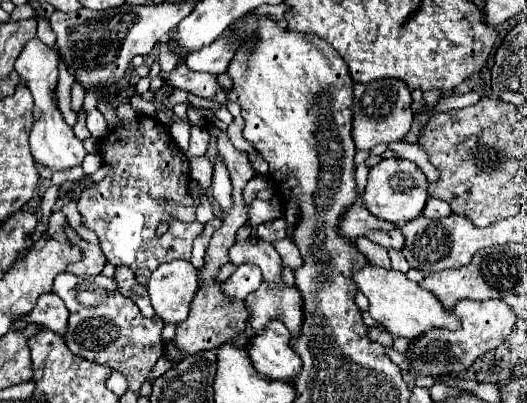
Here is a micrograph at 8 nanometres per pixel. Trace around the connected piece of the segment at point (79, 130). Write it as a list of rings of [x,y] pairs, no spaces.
[[[84,110],[80,111],[78,121],[74,125],[73,130],[76,137],[81,141],[91,137],[91,134],[86,127],[86,112],[84,112]]]

